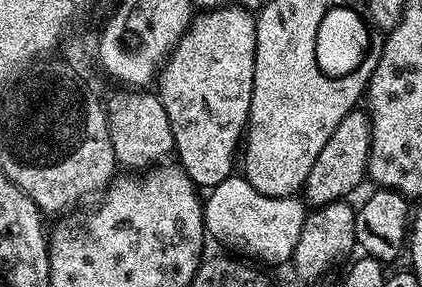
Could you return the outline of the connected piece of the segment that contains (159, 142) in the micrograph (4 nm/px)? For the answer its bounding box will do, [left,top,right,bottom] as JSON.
[105,90,175,170]

